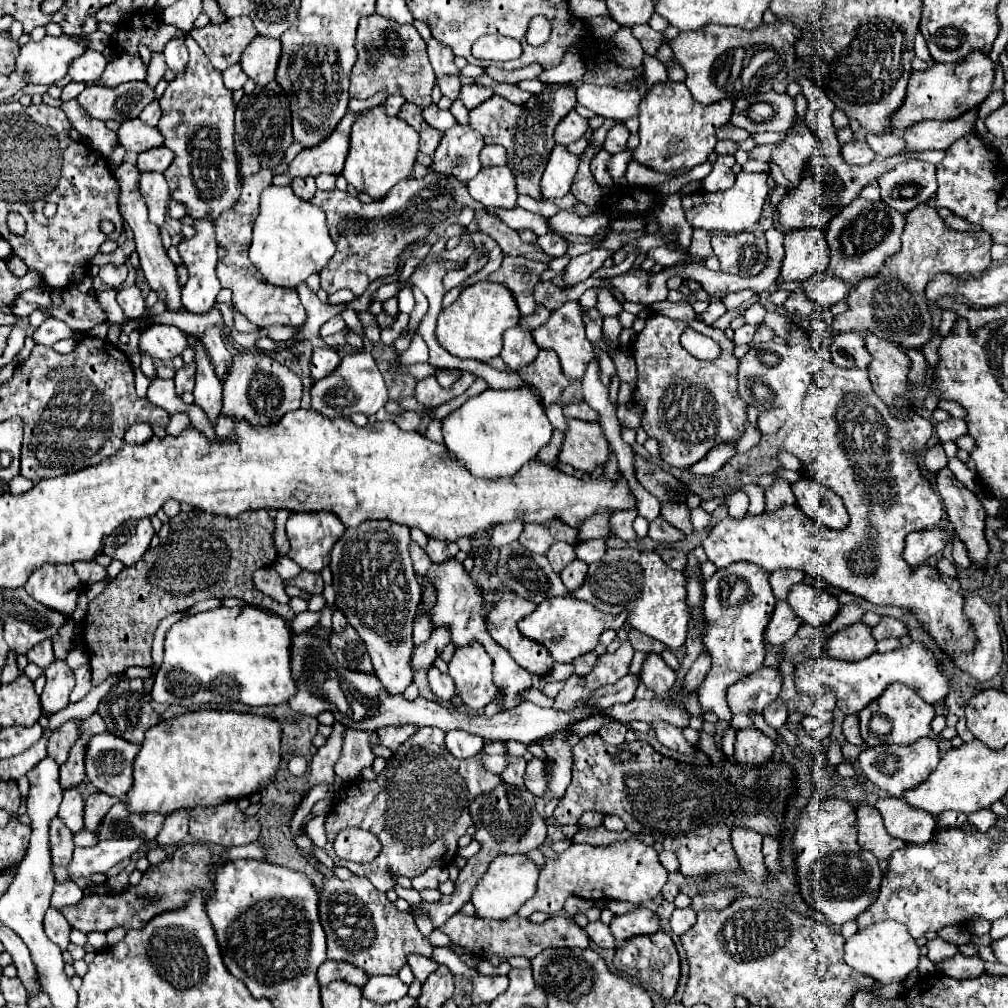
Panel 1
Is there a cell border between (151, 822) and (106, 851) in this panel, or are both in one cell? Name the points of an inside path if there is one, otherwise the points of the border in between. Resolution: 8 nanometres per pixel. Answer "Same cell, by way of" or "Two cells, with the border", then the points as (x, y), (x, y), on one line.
Two cells, with the border (100, 841), (131, 838), (131, 836), (134, 836), (135, 834), (145, 833), (146, 839), (150, 843)

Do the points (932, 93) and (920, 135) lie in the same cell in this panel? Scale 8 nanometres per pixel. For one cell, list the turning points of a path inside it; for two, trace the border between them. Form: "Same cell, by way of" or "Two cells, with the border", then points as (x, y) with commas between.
Two cells, with the border (903, 134), (908, 129), (912, 129), (913, 126), (920, 125), (920, 123), (929, 120), (956, 120), (957, 118), (963, 116), (963, 114), (973, 111)

